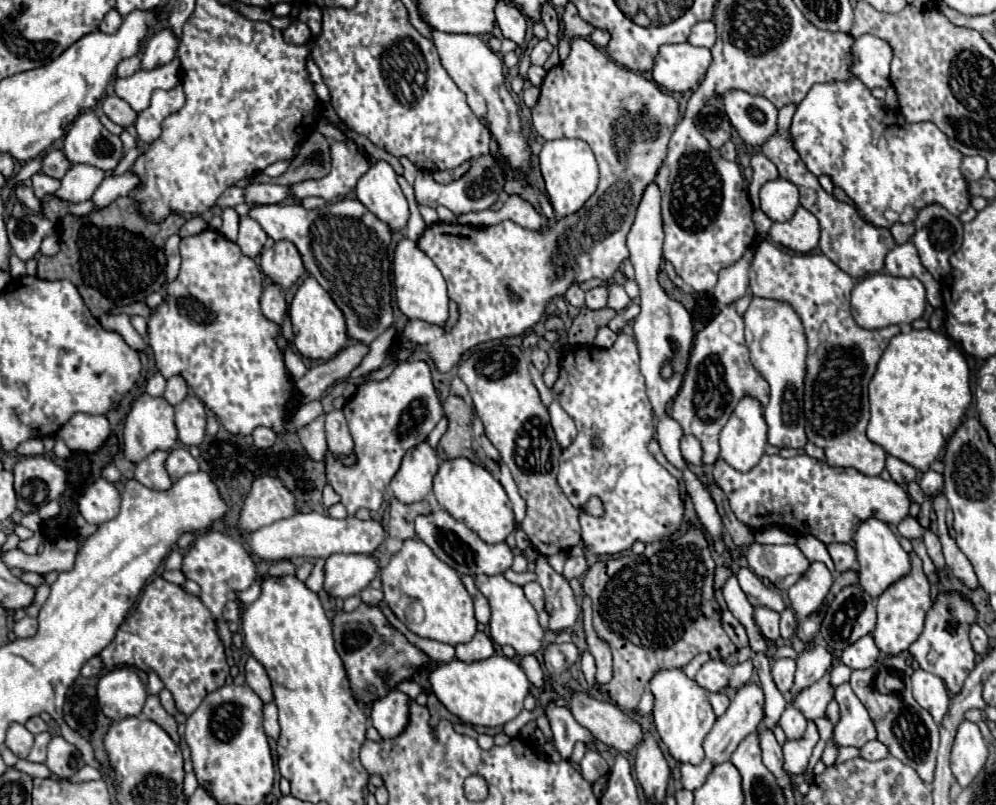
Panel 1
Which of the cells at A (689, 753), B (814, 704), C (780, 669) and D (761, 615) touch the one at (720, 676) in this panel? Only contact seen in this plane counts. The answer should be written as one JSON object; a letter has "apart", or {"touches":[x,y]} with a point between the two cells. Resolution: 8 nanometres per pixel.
{"A":{"touches":[700,685]},"B":"apart","C":"apart","D":"apart"}

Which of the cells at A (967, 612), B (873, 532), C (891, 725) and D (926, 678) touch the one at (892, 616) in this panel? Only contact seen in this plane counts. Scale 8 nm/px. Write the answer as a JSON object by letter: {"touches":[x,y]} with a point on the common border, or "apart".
{"A":{"touches":[923,627]},"B":{"touches":[899,578]},"C":{"touches":[891,655]},"D":"apart"}

